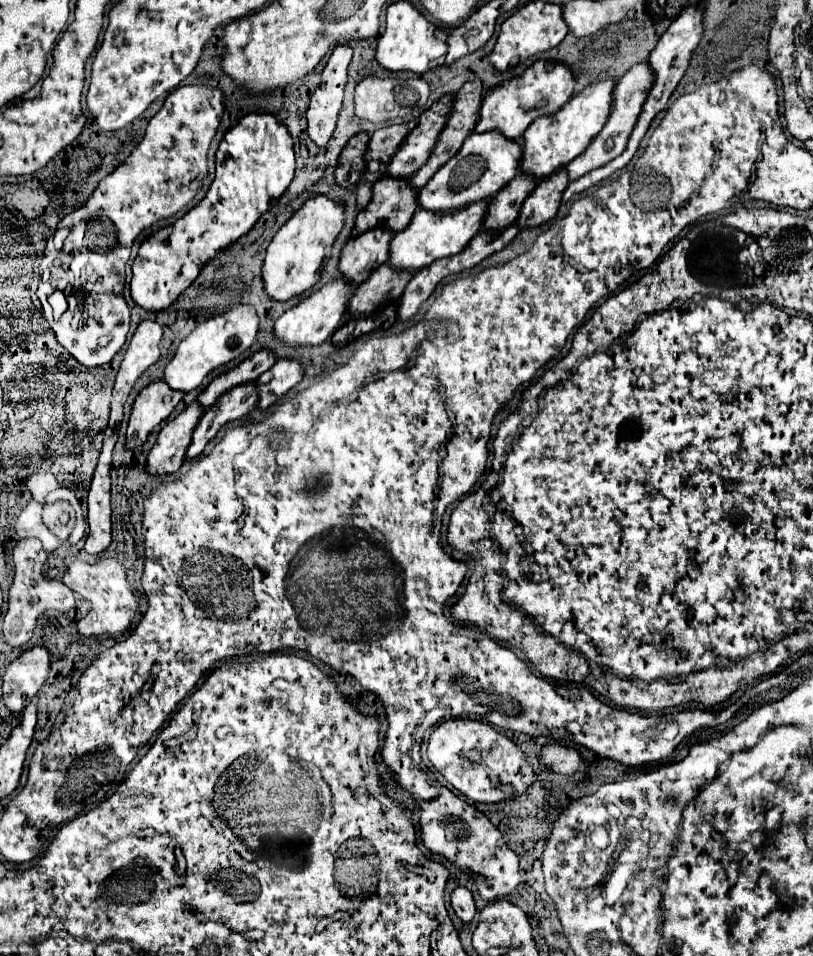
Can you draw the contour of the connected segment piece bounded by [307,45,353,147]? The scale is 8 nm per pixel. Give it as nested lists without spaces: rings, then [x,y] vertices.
[[[339,45],[331,53],[323,73],[321,83],[315,89],[309,109],[307,109],[307,135],[317,147],[325,147],[335,131],[337,115],[343,101],[343,87],[347,83],[347,65],[351,61],[351,47]]]

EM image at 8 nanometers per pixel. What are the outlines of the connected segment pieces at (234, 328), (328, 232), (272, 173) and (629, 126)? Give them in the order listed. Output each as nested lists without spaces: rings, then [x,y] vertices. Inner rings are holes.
[[[237,305],[229,313],[217,315],[199,323],[193,329],[193,333],[181,341],[175,357],[167,363],[163,371],[163,381],[175,391],[183,391],[183,393],[193,391],[213,369],[227,365],[229,361],[237,359],[243,351],[247,351],[253,345],[257,335],[257,325],[259,325],[259,319],[251,305]]]
[[[329,197],[309,199],[295,215],[277,231],[267,247],[267,255],[261,267],[263,287],[273,301],[289,301],[311,289],[319,277],[325,259],[331,255],[331,245],[343,227],[343,205]]]
[[[251,113],[245,115],[235,127],[231,127],[217,151],[217,173],[205,195],[205,199],[193,207],[187,215],[183,215],[173,227],[159,229],[149,239],[145,239],[139,247],[139,255],[133,261],[133,279],[131,279],[131,297],[133,301],[147,311],[163,311],[177,301],[177,297],[199,277],[201,269],[225,247],[235,243],[235,239],[243,237],[257,219],[273,207],[275,197],[287,191],[295,171],[295,155],[293,141],[285,129],[273,115],[269,113]]]
[[[637,63],[635,67],[631,67],[615,85],[615,91],[613,91],[613,105],[611,105],[611,115],[605,123],[605,127],[599,131],[599,135],[589,143],[589,147],[583,151],[583,155],[575,157],[567,167],[567,175],[569,175],[569,181],[575,181],[579,177],[583,177],[585,173],[593,171],[593,169],[599,169],[603,167],[605,163],[609,163],[611,159],[615,159],[617,155],[623,153],[625,145],[627,145],[627,139],[637,123],[637,117],[641,113],[641,107],[643,107],[643,101],[651,89],[651,83],[653,83],[653,73],[649,69],[647,63]]]

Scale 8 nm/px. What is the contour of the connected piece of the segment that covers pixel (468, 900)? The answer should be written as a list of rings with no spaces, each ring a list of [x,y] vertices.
[[[457,887],[451,895],[451,907],[461,921],[469,923],[475,915],[475,901],[473,901],[471,891],[467,887]]]

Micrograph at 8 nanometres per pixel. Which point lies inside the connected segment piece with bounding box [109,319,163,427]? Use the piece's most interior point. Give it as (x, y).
(143, 351)

